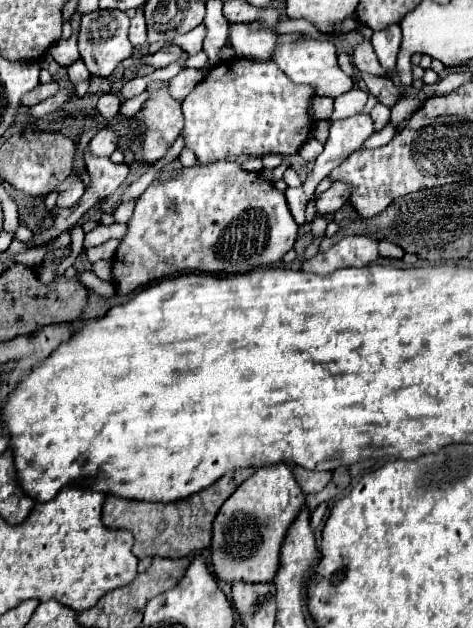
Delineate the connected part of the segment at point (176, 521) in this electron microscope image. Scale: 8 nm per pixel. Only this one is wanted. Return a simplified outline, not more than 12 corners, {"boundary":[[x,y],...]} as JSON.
{"boundary":[[253,467],[173,503],[107,495],[103,523],[129,529],[137,559],[181,559]]}

